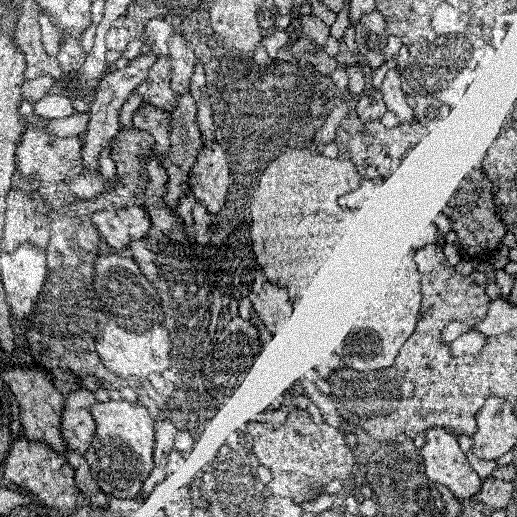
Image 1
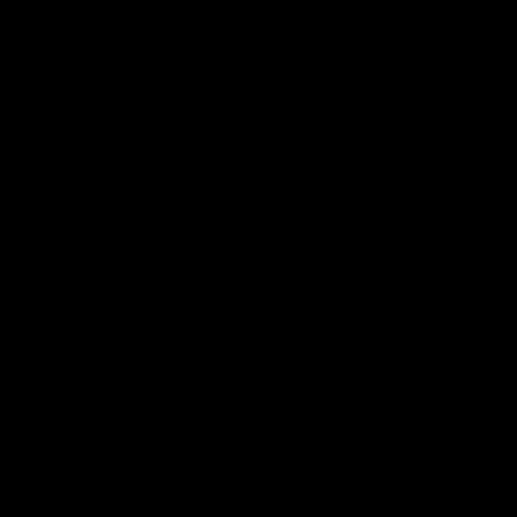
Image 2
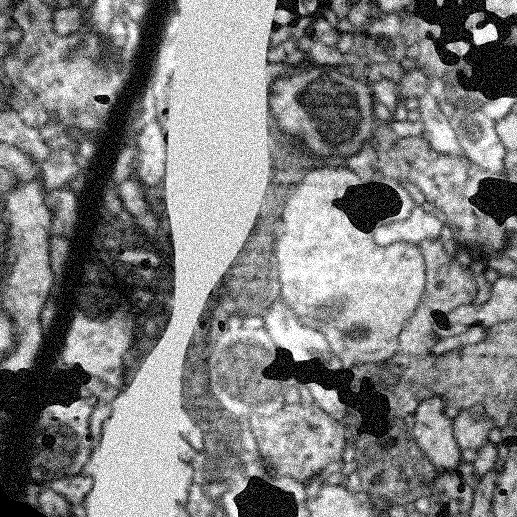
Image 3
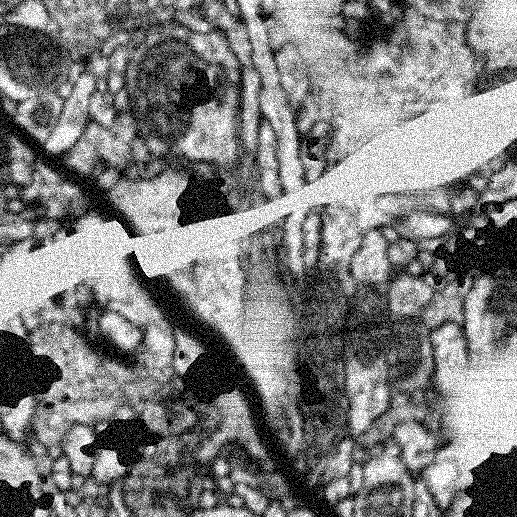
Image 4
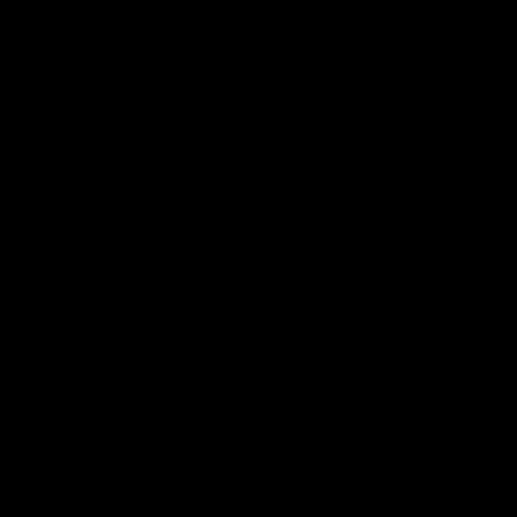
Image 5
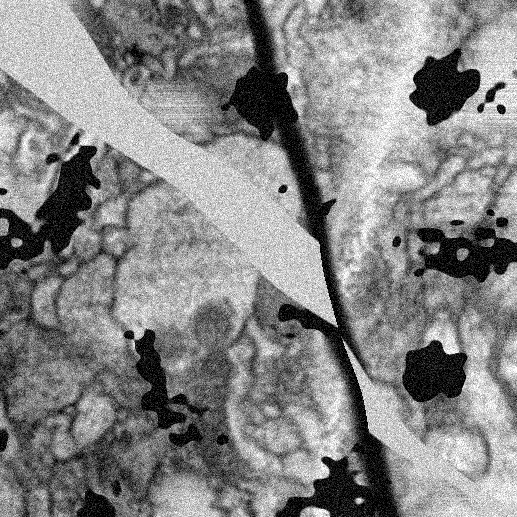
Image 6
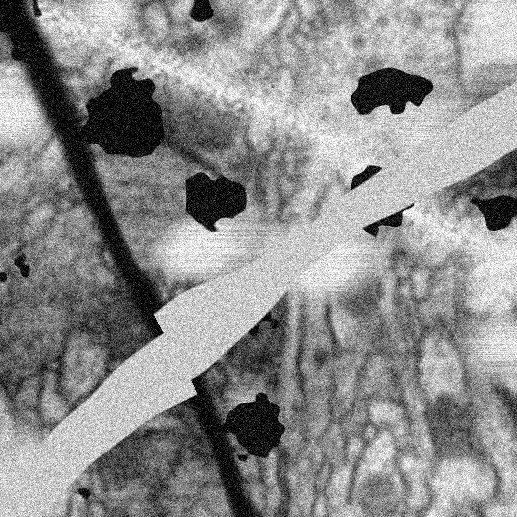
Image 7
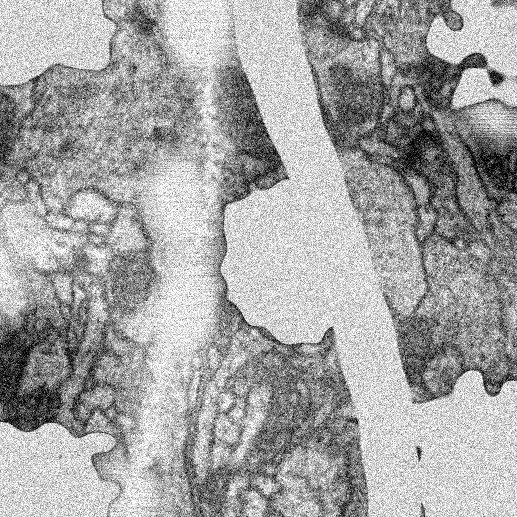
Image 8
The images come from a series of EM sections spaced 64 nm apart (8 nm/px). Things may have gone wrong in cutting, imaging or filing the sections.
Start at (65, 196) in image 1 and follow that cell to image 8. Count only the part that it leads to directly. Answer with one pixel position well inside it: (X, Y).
(88, 206)

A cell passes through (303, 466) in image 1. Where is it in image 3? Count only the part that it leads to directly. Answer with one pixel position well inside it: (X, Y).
(298, 444)

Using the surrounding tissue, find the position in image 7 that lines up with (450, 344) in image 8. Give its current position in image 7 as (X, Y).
(75, 319)

